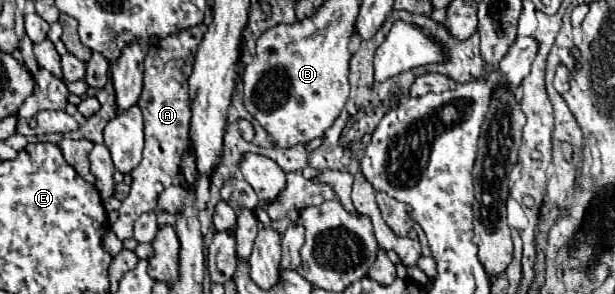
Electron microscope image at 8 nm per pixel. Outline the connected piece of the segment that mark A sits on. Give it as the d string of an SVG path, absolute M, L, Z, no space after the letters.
M197 24L195 28L189 28L189 32L181 32L179 36L169 36L161 40L157 46L151 46L145 56L145 78L143 78L143 92L139 98L139 108L143 112L145 120L145 148L143 148L143 160L137 168L131 170L133 184L129 196L123 200L119 208L119 218L115 224L111 224L111 230L117 234L117 238L129 240L133 238L133 224L143 214L155 208L157 196L173 184L173 180L179 174L179 164L183 158L183 152L189 142L189 92L187 92L187 80L191 76L193 66L193 50L203 40L207 26Z

